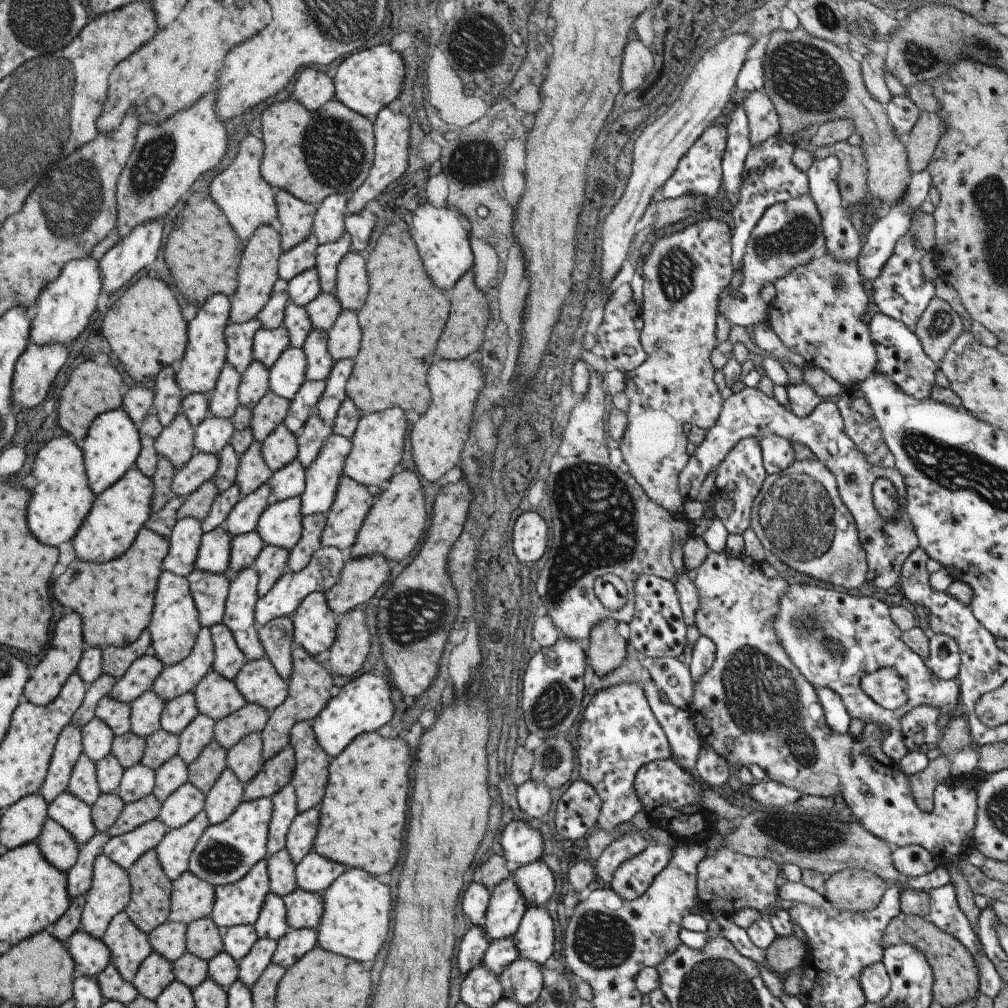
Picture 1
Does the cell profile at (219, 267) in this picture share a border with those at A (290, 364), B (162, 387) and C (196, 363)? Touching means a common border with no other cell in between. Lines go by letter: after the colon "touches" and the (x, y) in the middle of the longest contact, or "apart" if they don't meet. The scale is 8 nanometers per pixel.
A: apart
B: apart
C: touches (213, 294)

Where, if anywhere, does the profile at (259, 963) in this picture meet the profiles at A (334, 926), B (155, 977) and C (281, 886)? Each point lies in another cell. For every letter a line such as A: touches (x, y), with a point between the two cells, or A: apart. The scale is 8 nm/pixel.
A: apart
B: apart
C: apart

